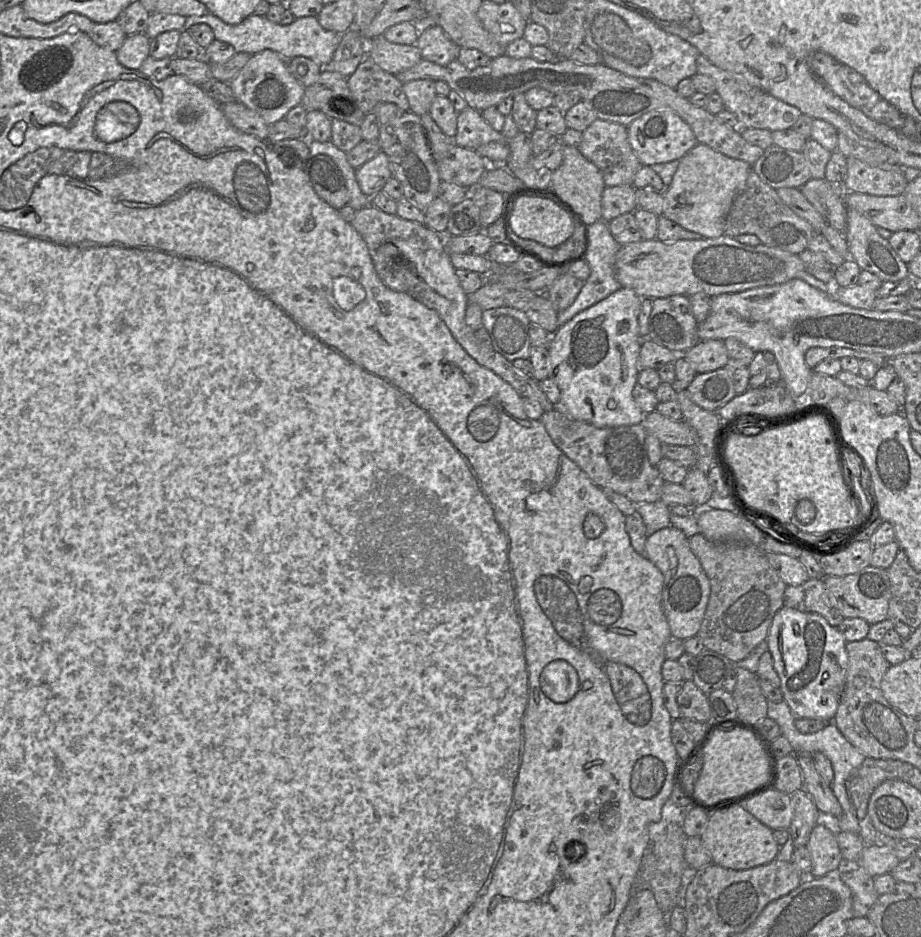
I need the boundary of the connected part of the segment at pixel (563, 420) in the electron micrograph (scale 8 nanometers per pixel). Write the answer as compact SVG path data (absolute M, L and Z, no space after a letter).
M561 408L544 412L539 421L553 443L604 491L613 491L635 504L661 500L664 480L649 462L645 440L647 432L641 424L597 428L589 423L569 418Z

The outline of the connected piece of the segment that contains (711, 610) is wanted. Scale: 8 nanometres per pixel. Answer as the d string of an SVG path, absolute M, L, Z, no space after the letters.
M697 533L689 538L689 545L710 582L710 596L697 636L705 648L722 654L731 662L741 661L767 639L775 614L784 606L784 592L788 585L769 564L765 553L752 544L711 541Z

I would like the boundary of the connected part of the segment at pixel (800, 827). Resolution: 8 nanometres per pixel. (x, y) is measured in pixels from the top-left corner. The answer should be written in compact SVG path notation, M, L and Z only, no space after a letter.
M805 789L790 794L793 818L788 832L793 839L794 849L807 845L814 826L821 821L821 813Z

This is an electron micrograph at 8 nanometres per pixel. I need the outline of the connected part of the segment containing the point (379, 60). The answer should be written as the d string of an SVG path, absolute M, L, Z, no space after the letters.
M383 36L367 41L367 56L393 75L411 68L422 59L416 44L392 43Z

